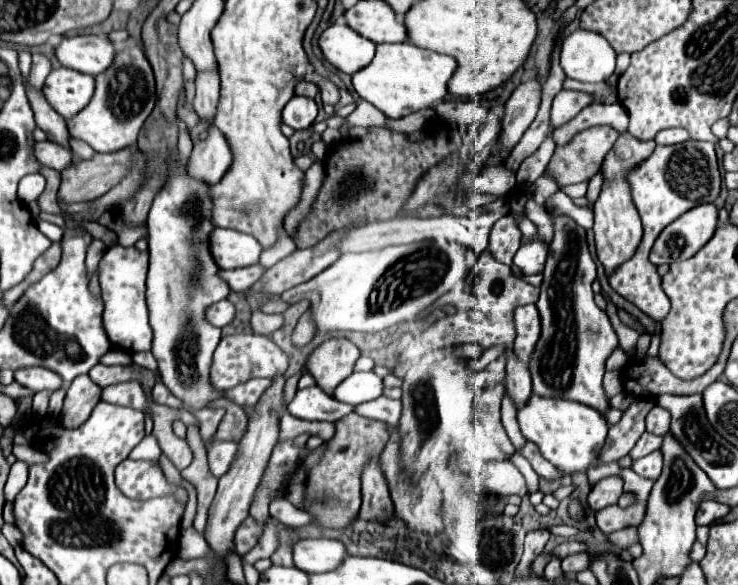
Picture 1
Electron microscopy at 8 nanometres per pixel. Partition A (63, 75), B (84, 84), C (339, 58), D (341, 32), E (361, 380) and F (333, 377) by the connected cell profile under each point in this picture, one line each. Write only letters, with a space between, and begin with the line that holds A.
A B
C D
E
F

